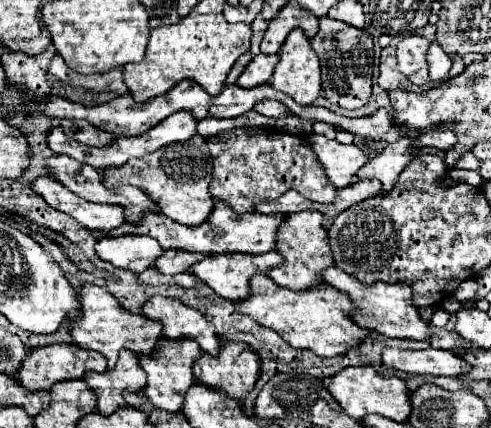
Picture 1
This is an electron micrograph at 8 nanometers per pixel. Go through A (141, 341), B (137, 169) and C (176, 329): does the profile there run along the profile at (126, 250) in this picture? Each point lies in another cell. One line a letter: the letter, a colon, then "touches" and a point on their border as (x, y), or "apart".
A: apart
B: apart
C: apart

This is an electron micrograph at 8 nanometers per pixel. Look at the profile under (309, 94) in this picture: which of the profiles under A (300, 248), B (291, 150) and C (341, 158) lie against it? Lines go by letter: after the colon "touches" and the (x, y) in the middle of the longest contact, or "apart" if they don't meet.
A: apart
B: apart
C: apart

